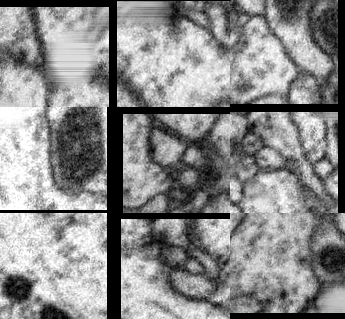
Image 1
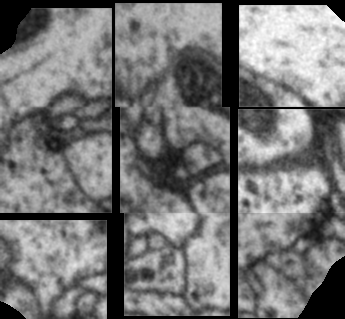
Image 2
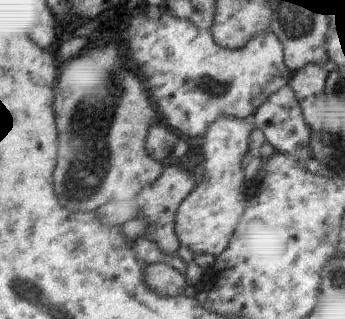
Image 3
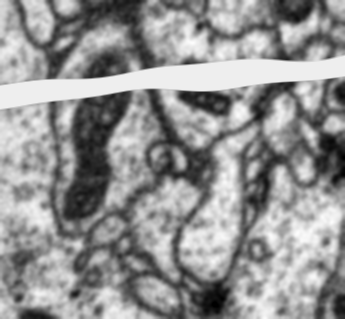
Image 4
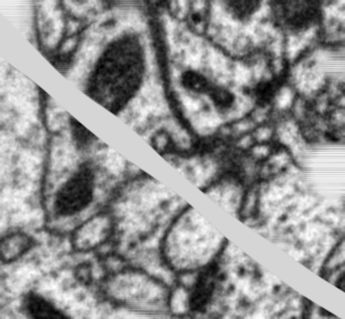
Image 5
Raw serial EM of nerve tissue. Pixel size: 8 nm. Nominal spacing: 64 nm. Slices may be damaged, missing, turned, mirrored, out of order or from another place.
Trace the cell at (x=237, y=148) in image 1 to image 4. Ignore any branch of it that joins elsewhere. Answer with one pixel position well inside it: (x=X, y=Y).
(x=207, y=248)

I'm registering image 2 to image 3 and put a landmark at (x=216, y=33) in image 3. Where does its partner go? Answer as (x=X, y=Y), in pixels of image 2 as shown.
(x=268, y=259)

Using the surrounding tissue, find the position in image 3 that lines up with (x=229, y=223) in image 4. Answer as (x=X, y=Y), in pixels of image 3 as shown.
(x=227, y=202)

